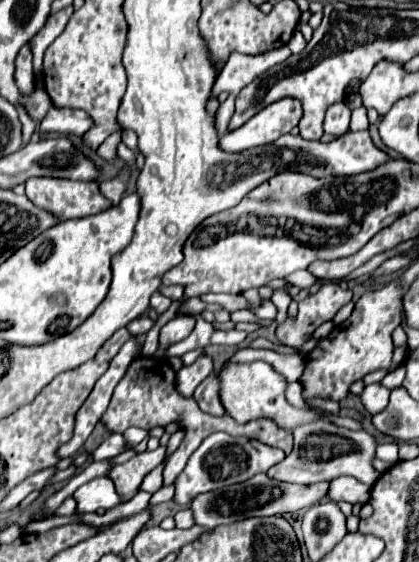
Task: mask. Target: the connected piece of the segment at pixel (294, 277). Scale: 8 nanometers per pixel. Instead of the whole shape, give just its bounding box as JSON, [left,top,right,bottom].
[285,270,318,289]

